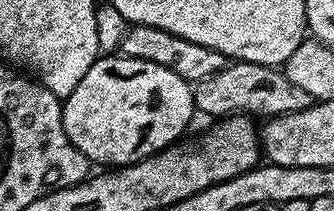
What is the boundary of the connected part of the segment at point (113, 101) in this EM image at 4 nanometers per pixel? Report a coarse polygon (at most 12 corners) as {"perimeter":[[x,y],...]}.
{"perimeter":[[101,56],[64,99],[90,163],[170,149],[193,86],[163,64]]}

